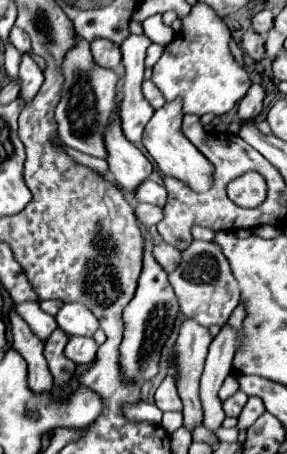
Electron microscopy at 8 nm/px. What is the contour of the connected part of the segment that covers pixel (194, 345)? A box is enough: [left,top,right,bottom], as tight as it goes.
[175,318,213,430]

